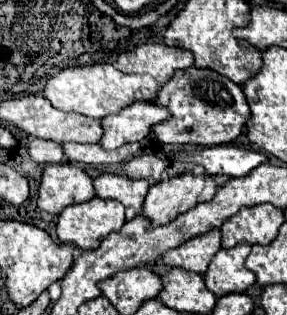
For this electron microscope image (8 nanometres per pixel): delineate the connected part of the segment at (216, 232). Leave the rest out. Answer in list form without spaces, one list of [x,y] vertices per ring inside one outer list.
[[[210,229],[208,233],[196,235],[188,239],[184,245],[170,249],[164,253],[164,263],[170,267],[184,267],[186,271],[194,271],[204,275],[208,263],[220,249],[220,229]]]

